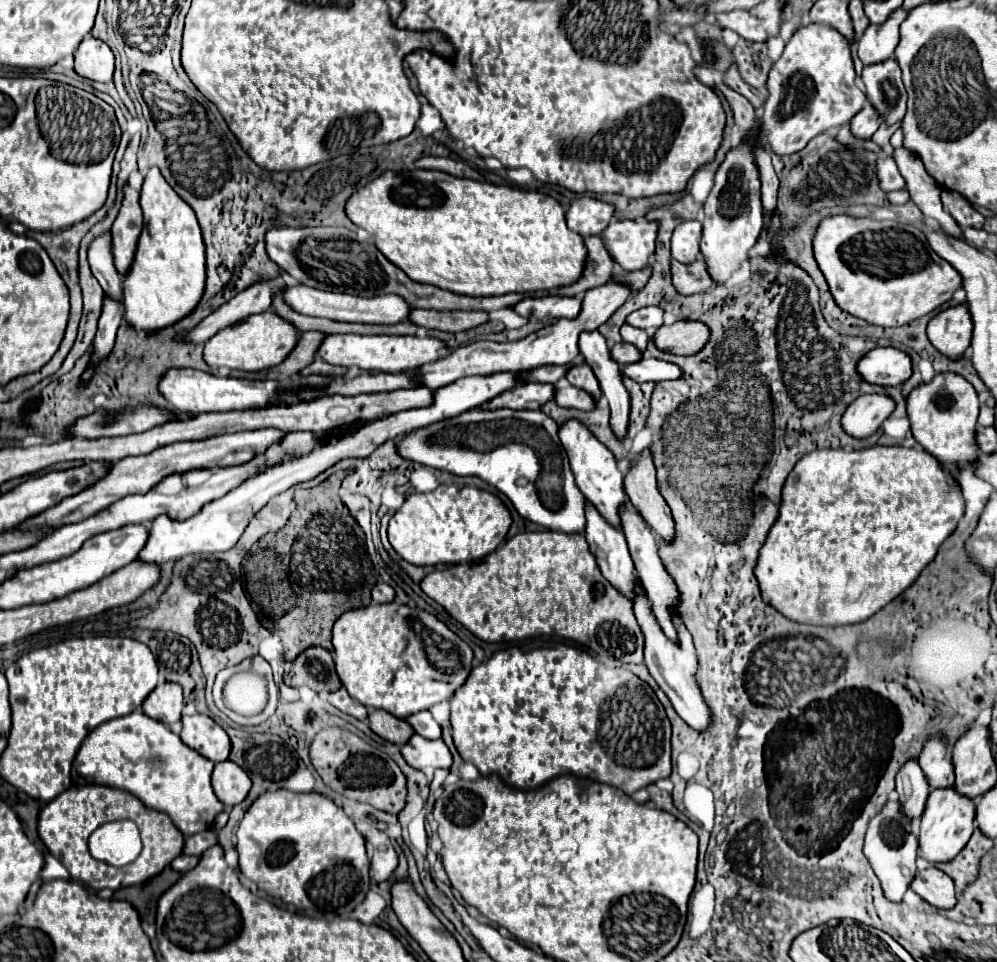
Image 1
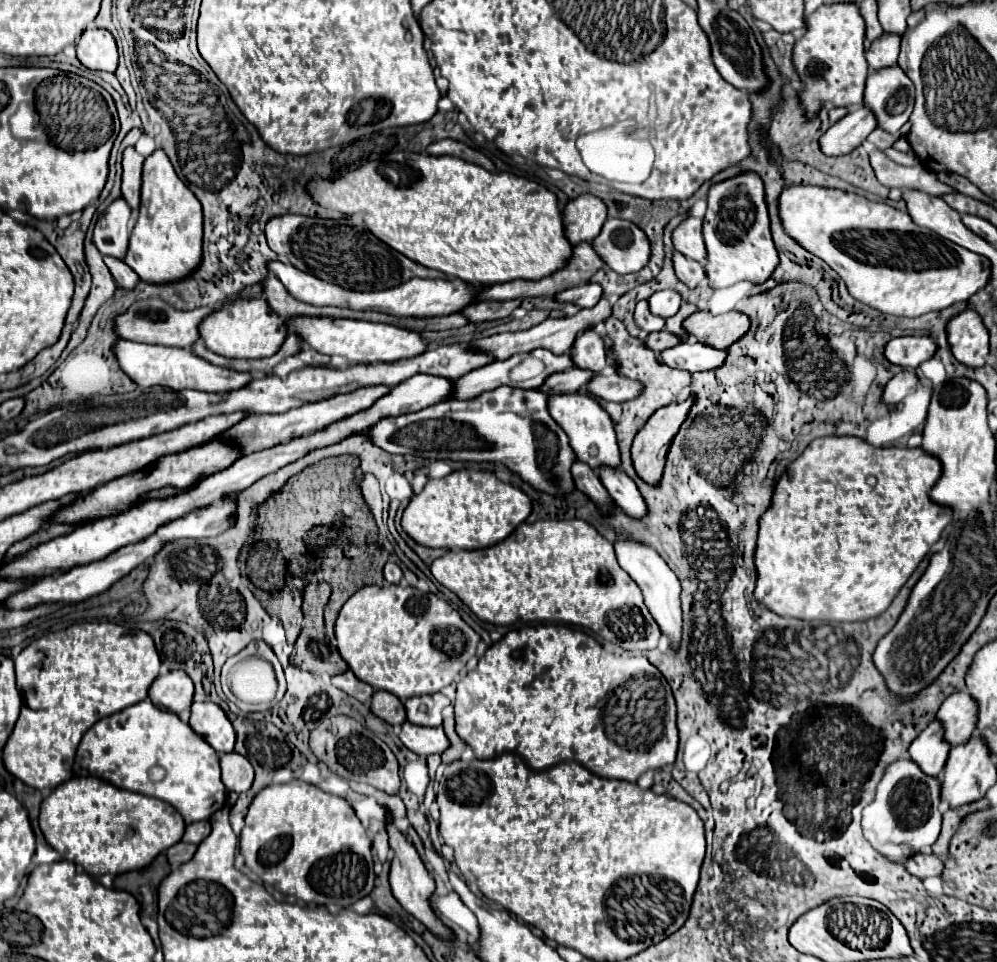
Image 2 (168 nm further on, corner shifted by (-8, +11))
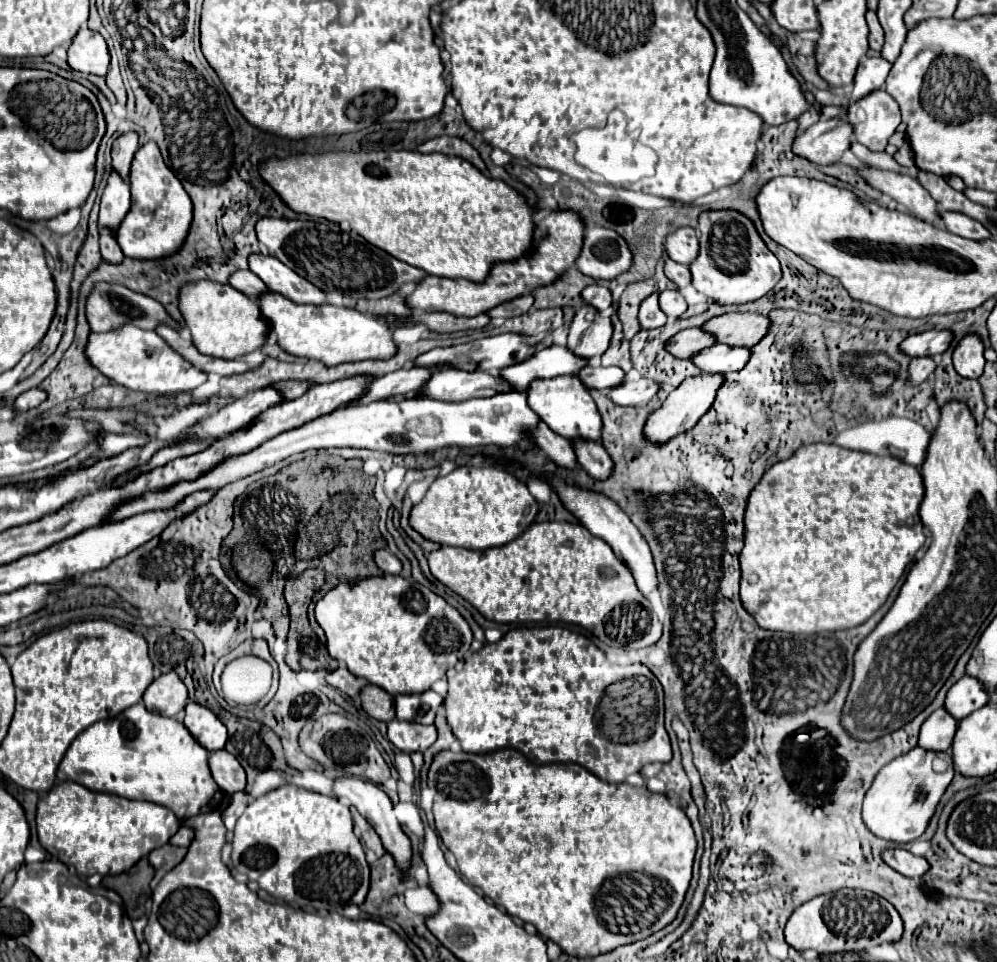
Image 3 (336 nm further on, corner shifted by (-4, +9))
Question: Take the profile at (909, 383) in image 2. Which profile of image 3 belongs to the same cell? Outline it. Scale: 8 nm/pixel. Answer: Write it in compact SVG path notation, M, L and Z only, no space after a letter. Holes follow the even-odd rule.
M917 357L911 359L909 363L909 375L907 375L907 385L921 385L929 373L933 373L935 361L929 357Z

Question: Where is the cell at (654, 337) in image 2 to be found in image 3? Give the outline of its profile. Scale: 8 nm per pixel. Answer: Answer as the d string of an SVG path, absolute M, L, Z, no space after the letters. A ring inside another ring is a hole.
M691 327L673 335L667 341L665 349L677 359L689 359L695 353L699 353L699 349L705 349L707 345L713 345L713 343L715 343L715 337L711 337L709 333L703 333L699 327Z

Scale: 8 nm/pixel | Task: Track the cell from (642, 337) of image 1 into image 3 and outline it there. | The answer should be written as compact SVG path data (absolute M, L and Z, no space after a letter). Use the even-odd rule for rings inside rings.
M657 293L649 295L649 297L641 303L639 323L641 323L641 329L657 329L657 327L663 327L663 325L667 323L667 315L659 309Z

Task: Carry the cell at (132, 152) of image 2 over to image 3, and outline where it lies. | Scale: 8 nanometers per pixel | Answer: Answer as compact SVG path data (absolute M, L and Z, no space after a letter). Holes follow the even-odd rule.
M137 133L121 135L121 137L115 139L115 143L113 143L113 151L111 151L113 169L115 169L125 181L129 179L129 171L131 171L131 161L133 161L135 149L139 149Z

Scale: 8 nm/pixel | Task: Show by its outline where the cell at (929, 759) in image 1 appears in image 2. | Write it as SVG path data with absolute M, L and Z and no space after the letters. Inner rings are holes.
M959 691L955 695L949 695L937 717L943 723L945 729L945 739L951 745L965 743L977 729L977 705L975 699L967 691Z

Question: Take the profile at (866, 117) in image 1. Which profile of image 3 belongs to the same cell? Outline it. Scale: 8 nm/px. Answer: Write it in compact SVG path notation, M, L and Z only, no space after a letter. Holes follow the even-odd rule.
M845 117L825 119L811 125L793 143L793 151L815 165L833 165L851 147L853 127Z

